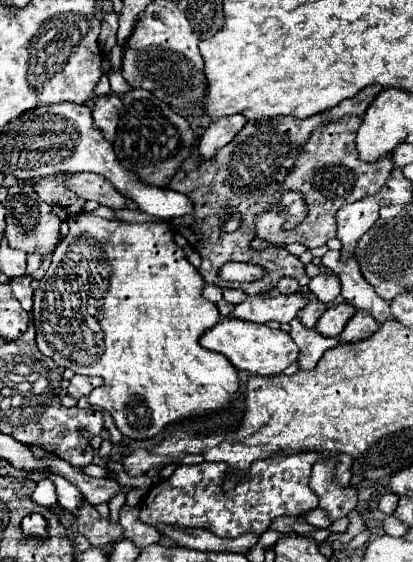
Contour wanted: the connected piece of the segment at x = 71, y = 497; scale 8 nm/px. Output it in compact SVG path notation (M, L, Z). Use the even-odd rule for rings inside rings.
M45 474L45 476L55 482L59 504L63 508L67 508L67 512L71 512L73 516L79 516L79 506L83 504L83 494L75 486L71 486L71 482L67 482L65 478L55 478L55 474Z

